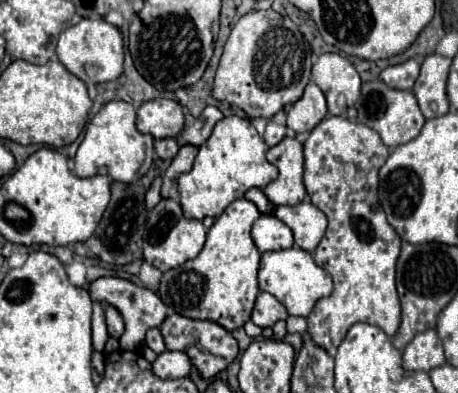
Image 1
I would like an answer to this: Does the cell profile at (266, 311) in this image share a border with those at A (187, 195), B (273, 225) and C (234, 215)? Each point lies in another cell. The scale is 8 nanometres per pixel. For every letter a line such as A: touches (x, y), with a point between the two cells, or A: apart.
A: apart
B: apart
C: touches (253, 305)

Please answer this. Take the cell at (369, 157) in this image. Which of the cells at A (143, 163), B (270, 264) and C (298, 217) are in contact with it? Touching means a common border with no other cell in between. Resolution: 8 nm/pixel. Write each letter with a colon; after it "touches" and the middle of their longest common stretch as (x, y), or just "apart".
A: apart
B: touches (331, 279)
C: touches (325, 217)

